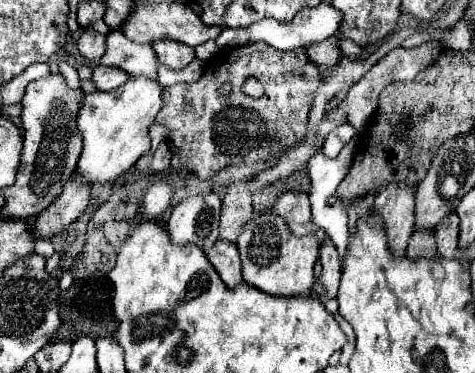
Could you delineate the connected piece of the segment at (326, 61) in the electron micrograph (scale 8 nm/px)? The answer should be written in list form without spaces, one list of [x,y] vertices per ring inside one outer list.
[[[331,36],[331,38],[323,40],[323,42],[307,46],[307,56],[317,66],[323,66],[323,68],[335,66],[339,62],[339,58],[341,58],[341,50],[337,48],[337,38]]]

